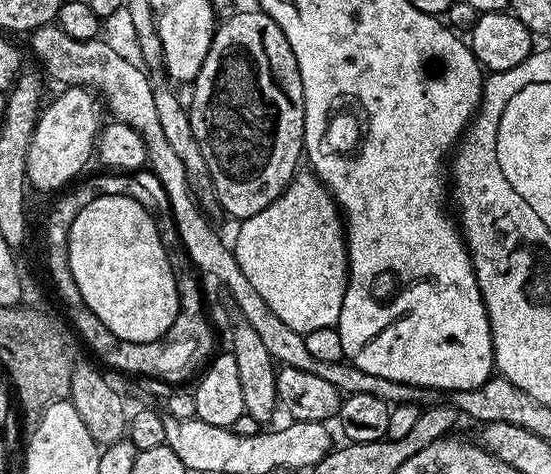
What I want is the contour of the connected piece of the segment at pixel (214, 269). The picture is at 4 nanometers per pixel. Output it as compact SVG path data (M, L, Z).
M45 24L30 32L31 49L34 55L45 65L48 75L61 83L62 86L83 87L100 93L109 101L110 115L118 123L127 123L141 132L145 147L148 149L146 162L161 186L172 209L176 229L180 235L181 244L189 255L196 270L203 271L218 279L229 290L238 307L238 314L246 319L260 336L267 352L274 362L282 366L303 369L304 372L313 372L324 380L331 381L344 394L355 392L374 393L383 397L391 405L398 403L425 403L431 396L428 388L413 387L409 383L391 381L389 378L375 377L374 374L363 373L358 367L346 362L315 361L307 350L304 336L289 325L283 324L272 313L263 297L255 290L255 285L248 281L243 271L239 269L238 261L233 250L227 243L220 241L216 231L208 225L198 207L186 180L186 171L183 162L179 159L163 135L161 122L153 101L152 85L145 69L136 62L131 63L123 57L111 44L101 39L77 39L65 30L57 27L58 24Z

